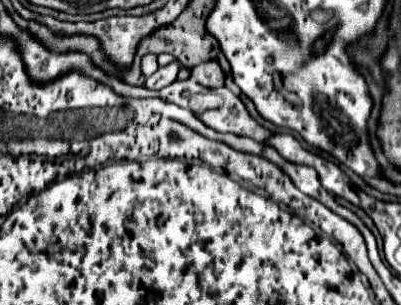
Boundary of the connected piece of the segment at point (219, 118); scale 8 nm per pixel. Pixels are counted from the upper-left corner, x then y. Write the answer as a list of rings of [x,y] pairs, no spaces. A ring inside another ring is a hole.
[[[220,89],[220,95],[224,97],[224,105],[220,109],[208,109],[204,113],[198,113],[202,123],[212,127],[214,131],[244,135],[258,143],[266,143],[272,137],[272,133],[268,129],[264,129],[250,117],[250,113],[244,107],[244,103],[240,101],[240,97],[236,97],[228,89]]]

